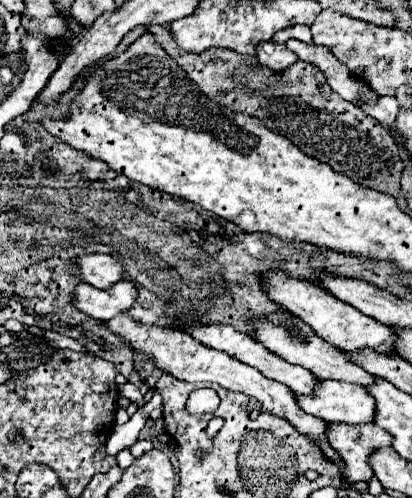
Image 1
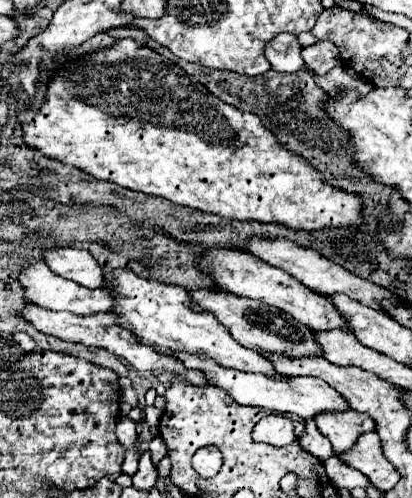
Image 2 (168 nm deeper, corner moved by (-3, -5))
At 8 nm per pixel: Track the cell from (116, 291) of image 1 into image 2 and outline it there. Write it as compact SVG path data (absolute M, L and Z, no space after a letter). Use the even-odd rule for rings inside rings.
M43 261L25 263L23 271L19 275L19 281L25 287L25 295L31 303L51 309L51 311L69 311L75 315L91 315L91 313L107 313L107 311L113 311L113 307L115 307L115 297L113 297L111 289L101 287L101 289L91 291L83 285L77 285L73 281L67 281L67 279L51 273L51 269Z

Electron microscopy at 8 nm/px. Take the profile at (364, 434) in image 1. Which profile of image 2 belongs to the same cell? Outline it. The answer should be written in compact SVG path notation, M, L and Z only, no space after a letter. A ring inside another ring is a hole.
M345 411L345 413L321 413L315 417L317 429L331 441L333 453L345 453L355 445L359 433L375 431L375 421L363 413Z

